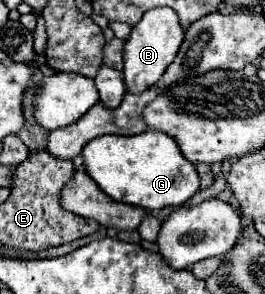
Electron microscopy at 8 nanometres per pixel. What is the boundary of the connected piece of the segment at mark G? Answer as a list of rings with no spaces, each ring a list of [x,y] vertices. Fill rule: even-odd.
[[[159,131],[139,135],[103,135],[83,147],[83,167],[111,199],[143,207],[147,211],[175,207],[199,191],[199,175],[191,161],[179,153],[173,137]]]

